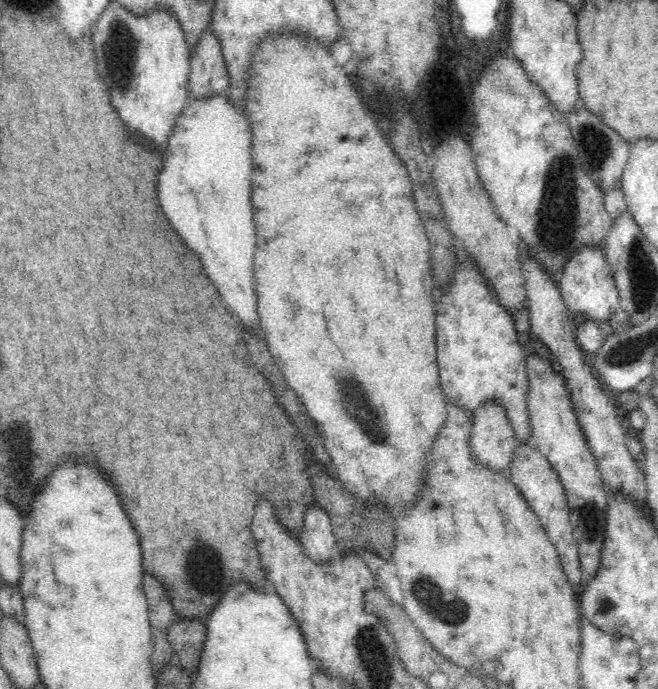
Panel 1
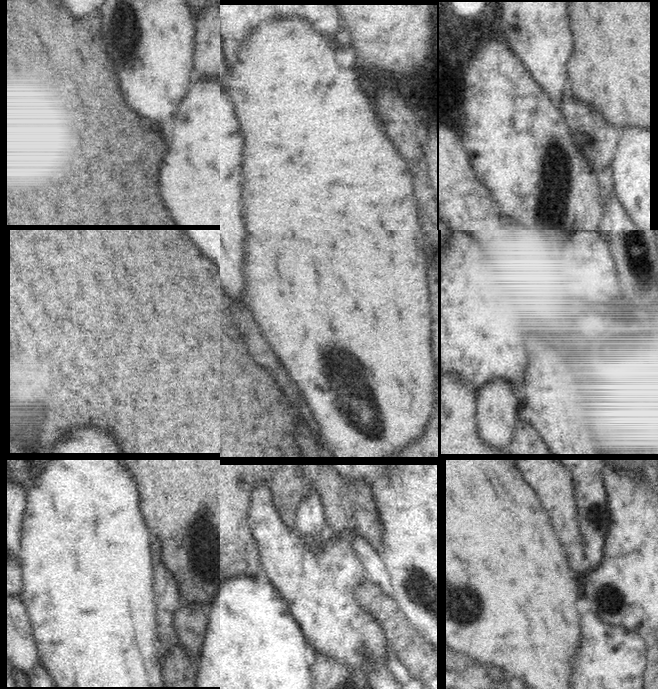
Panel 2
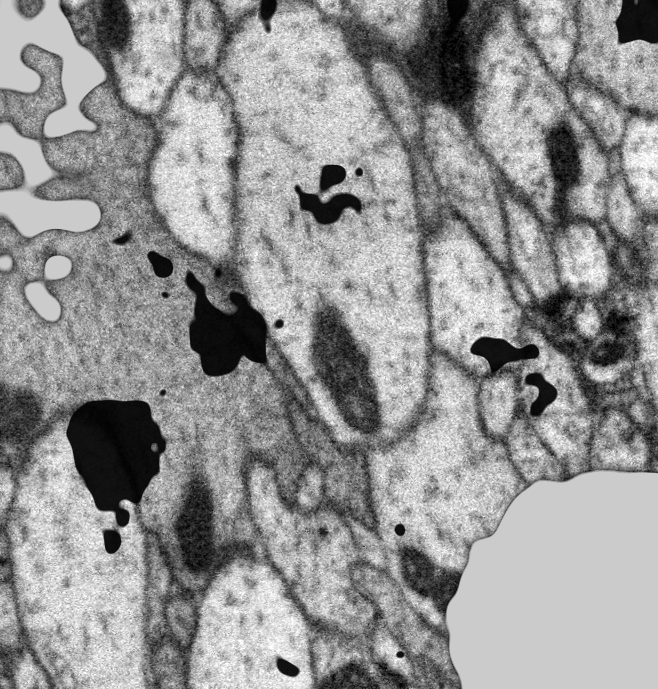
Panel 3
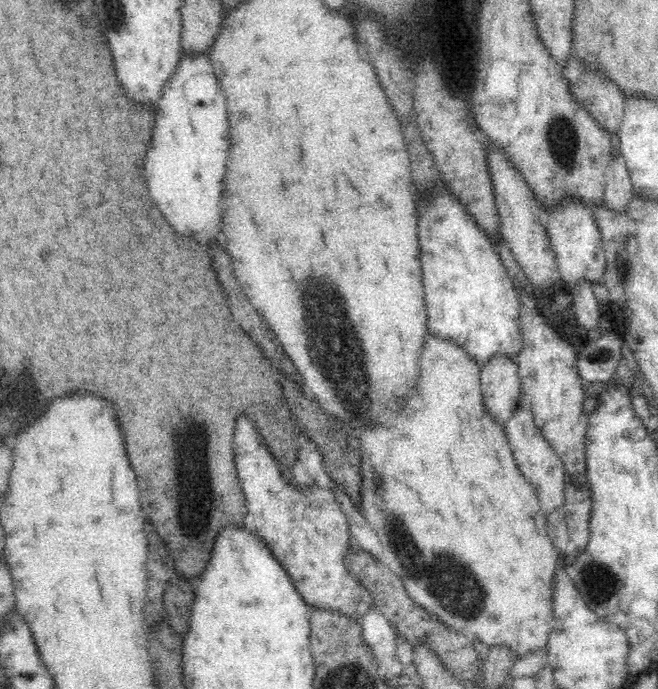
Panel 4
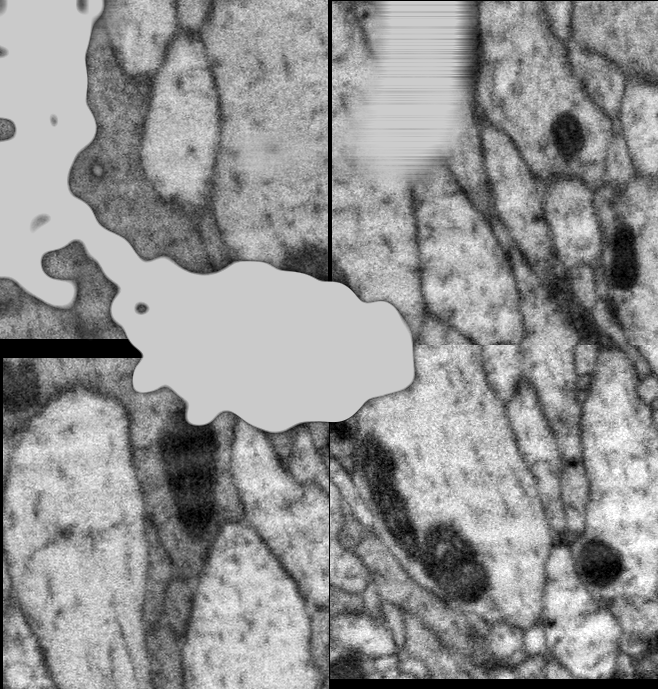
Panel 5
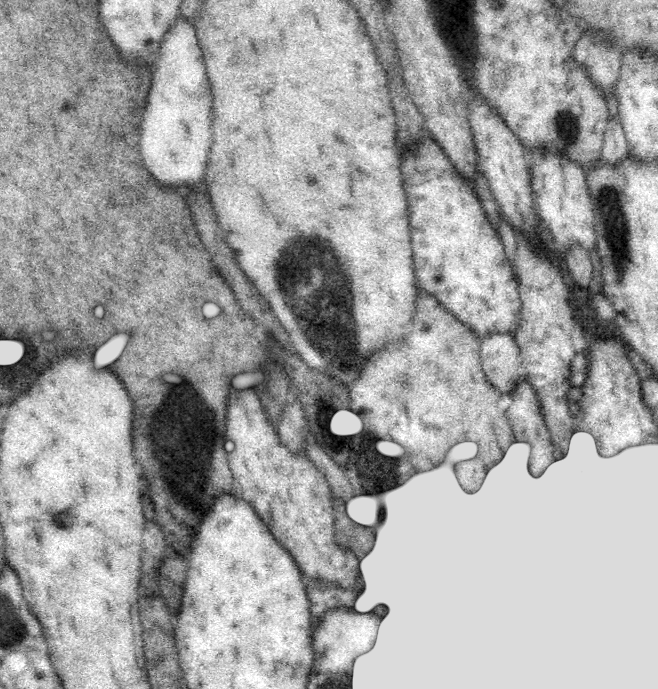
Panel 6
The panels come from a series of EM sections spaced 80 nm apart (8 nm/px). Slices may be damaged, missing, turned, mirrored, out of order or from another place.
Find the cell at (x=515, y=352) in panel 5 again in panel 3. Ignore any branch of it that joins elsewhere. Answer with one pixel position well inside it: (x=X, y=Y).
(x=499, y=403)

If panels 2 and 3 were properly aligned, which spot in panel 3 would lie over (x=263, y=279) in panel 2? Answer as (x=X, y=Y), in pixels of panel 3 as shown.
(x=264, y=282)

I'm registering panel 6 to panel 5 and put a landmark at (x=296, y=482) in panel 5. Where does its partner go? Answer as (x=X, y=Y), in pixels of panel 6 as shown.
(x=293, y=469)

